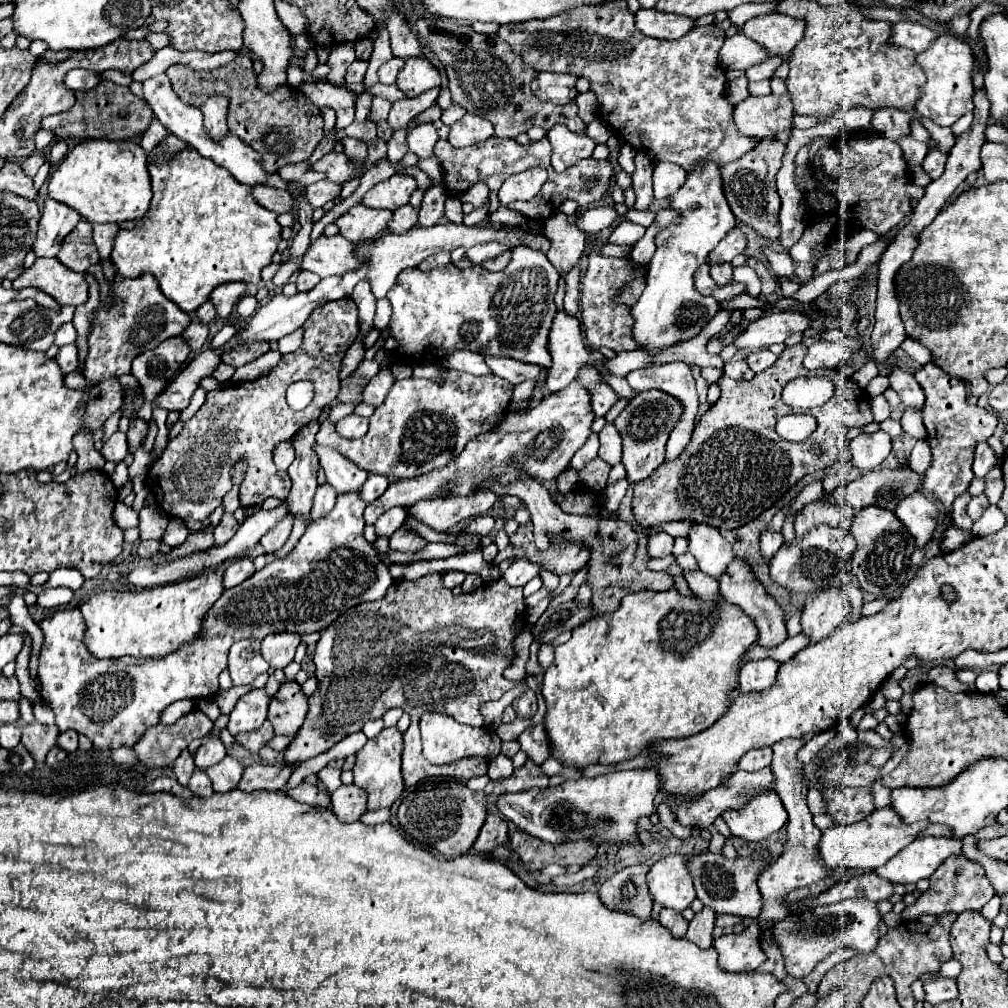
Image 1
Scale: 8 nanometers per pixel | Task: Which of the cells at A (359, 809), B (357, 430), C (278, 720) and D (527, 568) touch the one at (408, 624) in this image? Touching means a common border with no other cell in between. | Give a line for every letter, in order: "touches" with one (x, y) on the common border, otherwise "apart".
A: apart
B: apart
C: touches (304, 718)
D: touches (509, 584)

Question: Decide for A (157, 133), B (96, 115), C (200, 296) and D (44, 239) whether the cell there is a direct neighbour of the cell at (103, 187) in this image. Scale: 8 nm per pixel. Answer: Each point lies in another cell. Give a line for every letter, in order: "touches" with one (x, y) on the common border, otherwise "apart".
A: touches (141, 147)
B: touches (110, 140)
C: touches (151, 188)
D: touches (67, 206)

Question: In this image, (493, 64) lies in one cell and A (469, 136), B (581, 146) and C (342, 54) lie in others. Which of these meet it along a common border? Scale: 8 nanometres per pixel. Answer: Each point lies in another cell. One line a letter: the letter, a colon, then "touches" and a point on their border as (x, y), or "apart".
A: touches (485, 118)
B: touches (567, 128)
C: apart

